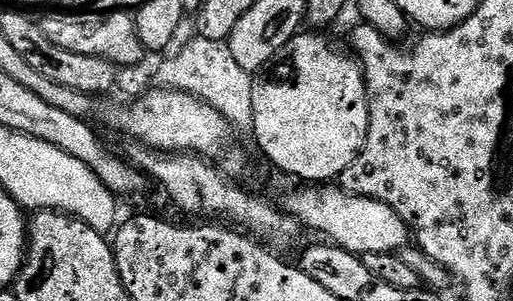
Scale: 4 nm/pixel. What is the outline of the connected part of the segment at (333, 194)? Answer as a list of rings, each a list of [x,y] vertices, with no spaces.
[[[303,185],[300,188],[300,191],[289,192],[287,200],[282,200],[283,210],[298,219],[308,232],[320,231],[323,234],[320,236],[326,237],[334,246],[360,257],[369,253],[398,253],[408,246],[409,228],[389,205],[354,195],[338,185]]]

